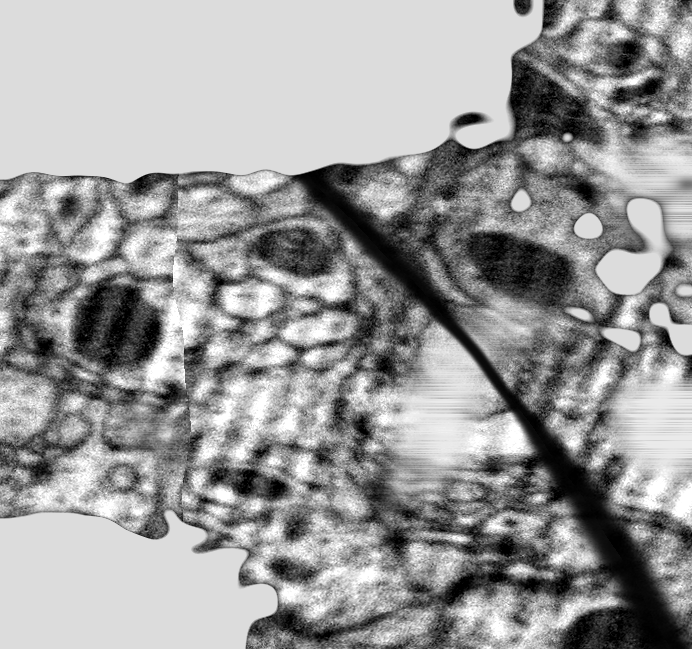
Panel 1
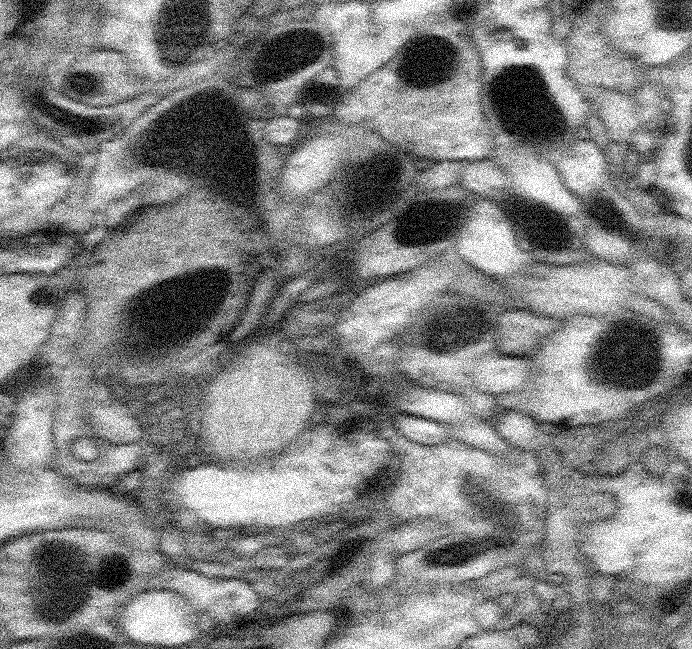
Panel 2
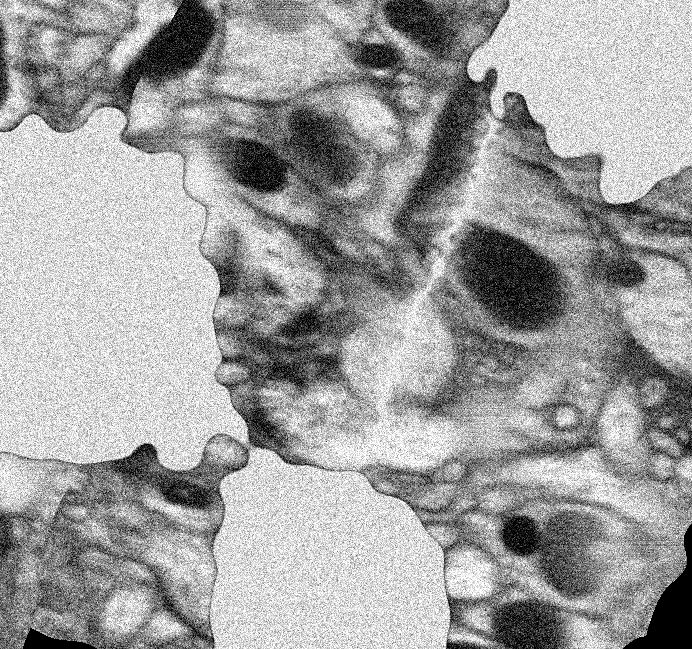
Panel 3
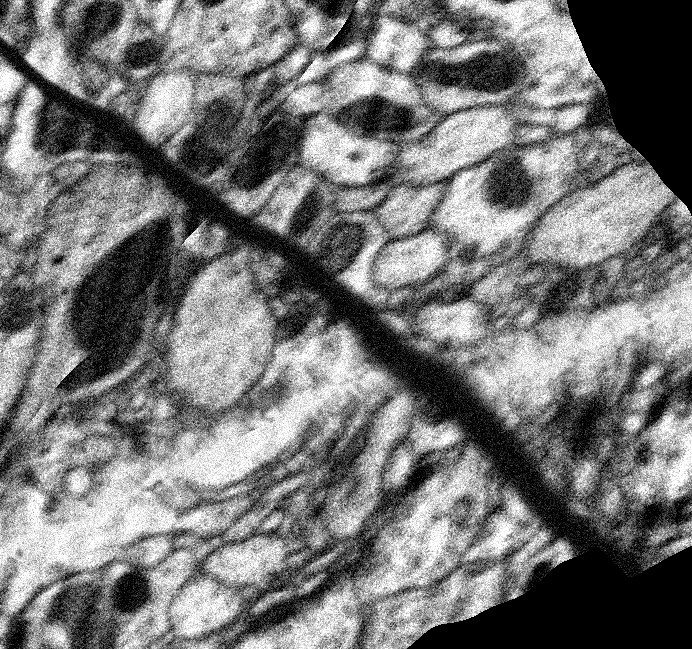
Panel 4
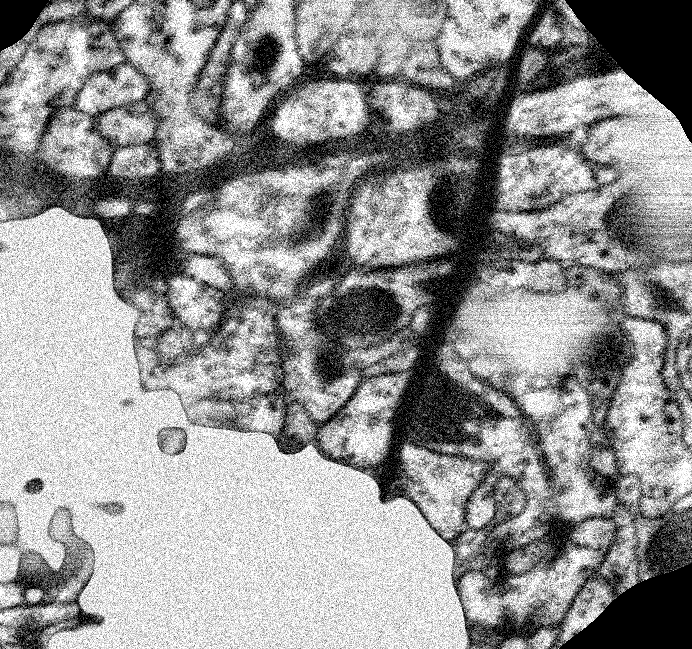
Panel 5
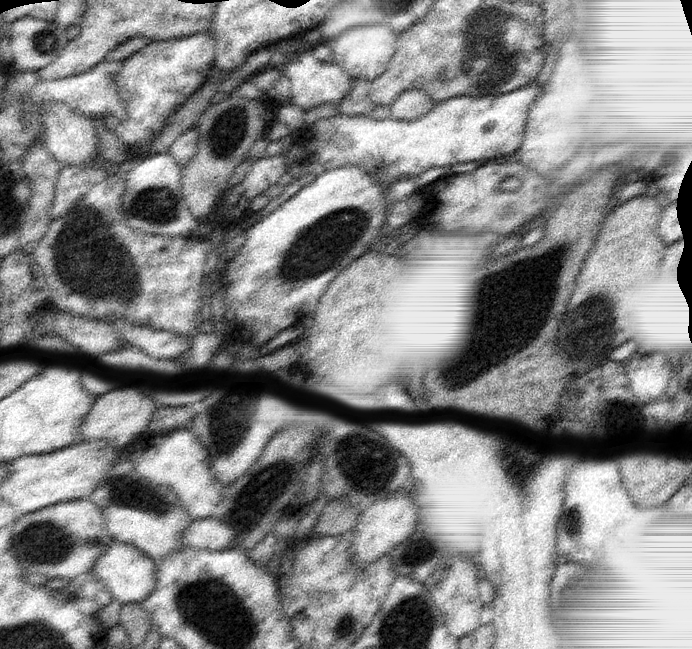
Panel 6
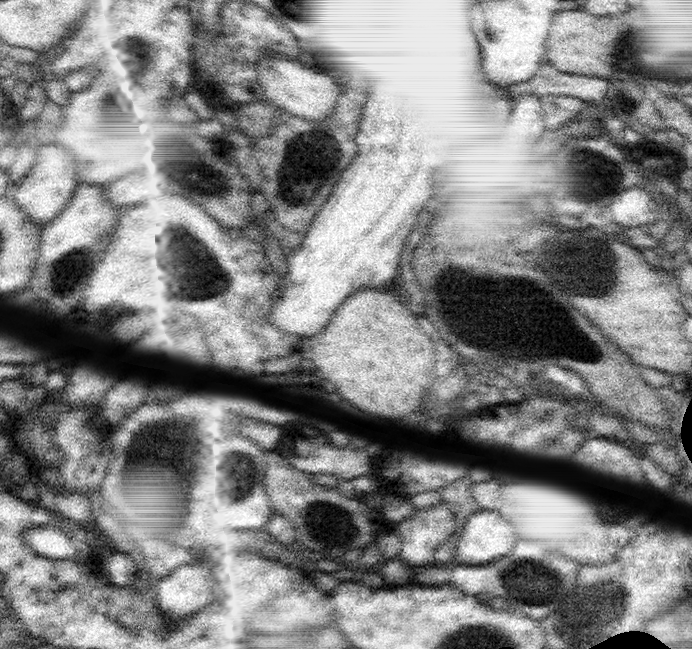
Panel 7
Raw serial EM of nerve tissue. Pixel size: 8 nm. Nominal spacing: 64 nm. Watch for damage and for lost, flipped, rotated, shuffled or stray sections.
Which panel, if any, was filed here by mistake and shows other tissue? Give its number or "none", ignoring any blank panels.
5

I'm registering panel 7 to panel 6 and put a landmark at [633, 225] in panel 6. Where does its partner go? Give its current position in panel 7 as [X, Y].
[661, 346]

